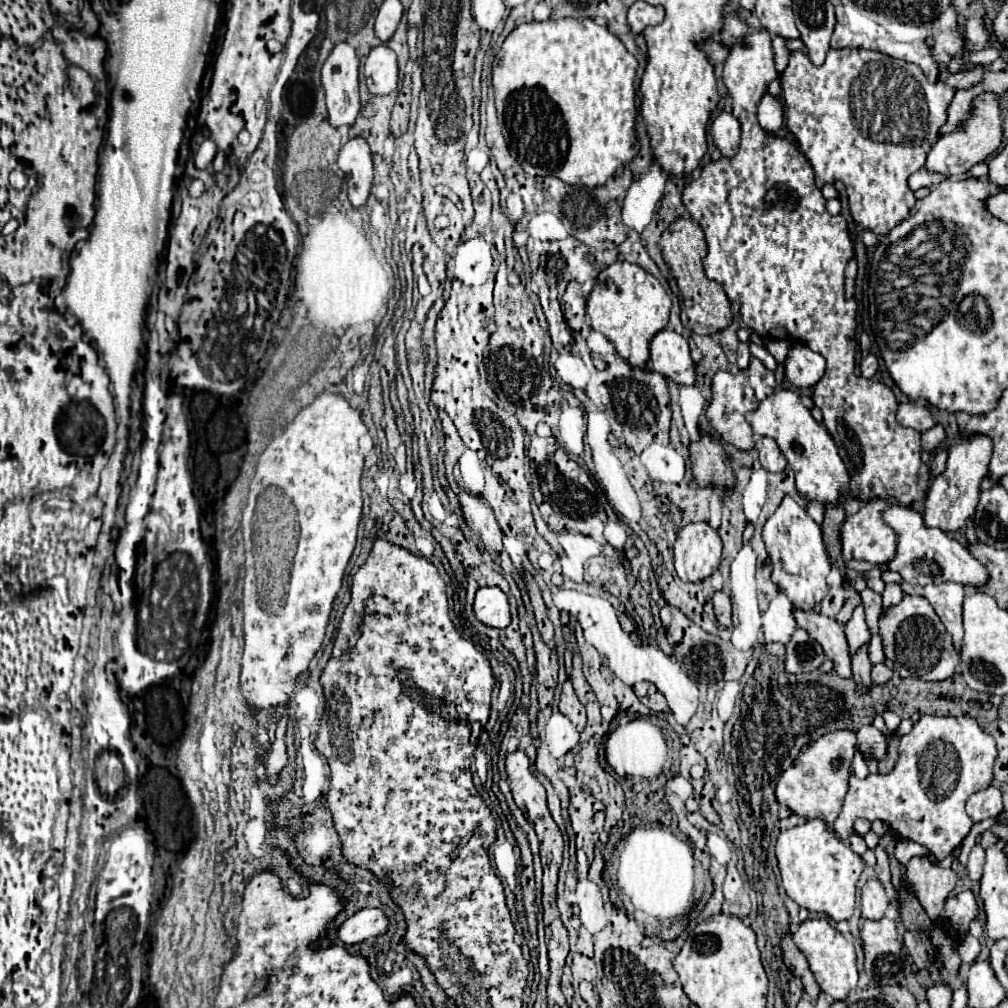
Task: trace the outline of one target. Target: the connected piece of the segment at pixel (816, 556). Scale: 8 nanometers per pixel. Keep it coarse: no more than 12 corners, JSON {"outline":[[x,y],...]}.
{"outline":[[792,497],[766,521],[772,581],[808,611],[828,591],[822,529]]}

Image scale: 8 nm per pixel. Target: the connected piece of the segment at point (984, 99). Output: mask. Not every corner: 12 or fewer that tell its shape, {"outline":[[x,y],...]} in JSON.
{"outline":[[998,95],[974,97],[962,129],[928,153],[926,169],[962,177],[1002,143]]}

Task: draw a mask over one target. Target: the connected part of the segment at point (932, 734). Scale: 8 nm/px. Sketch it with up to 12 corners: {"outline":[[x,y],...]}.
{"outline":[[926,715],[896,767],[850,773],[834,833],[880,819],[944,859],[974,825],[996,743],[976,719]]}

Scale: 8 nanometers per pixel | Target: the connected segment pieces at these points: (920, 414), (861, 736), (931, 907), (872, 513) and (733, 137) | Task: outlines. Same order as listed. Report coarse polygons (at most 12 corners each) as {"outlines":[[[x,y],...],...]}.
{"outlines":[[[902,403],[896,419],[918,433],[936,425],[922,403]],[[874,725],[856,731],[858,747],[868,757],[874,751],[876,759],[886,755],[888,737]],[[928,857],[906,865],[906,889],[932,921],[944,913],[956,873]],[[874,499],[848,515],[842,553],[888,563],[898,535],[882,513],[896,501]],[[722,111],[712,121],[712,139],[724,157],[740,145],[740,123]]]}

